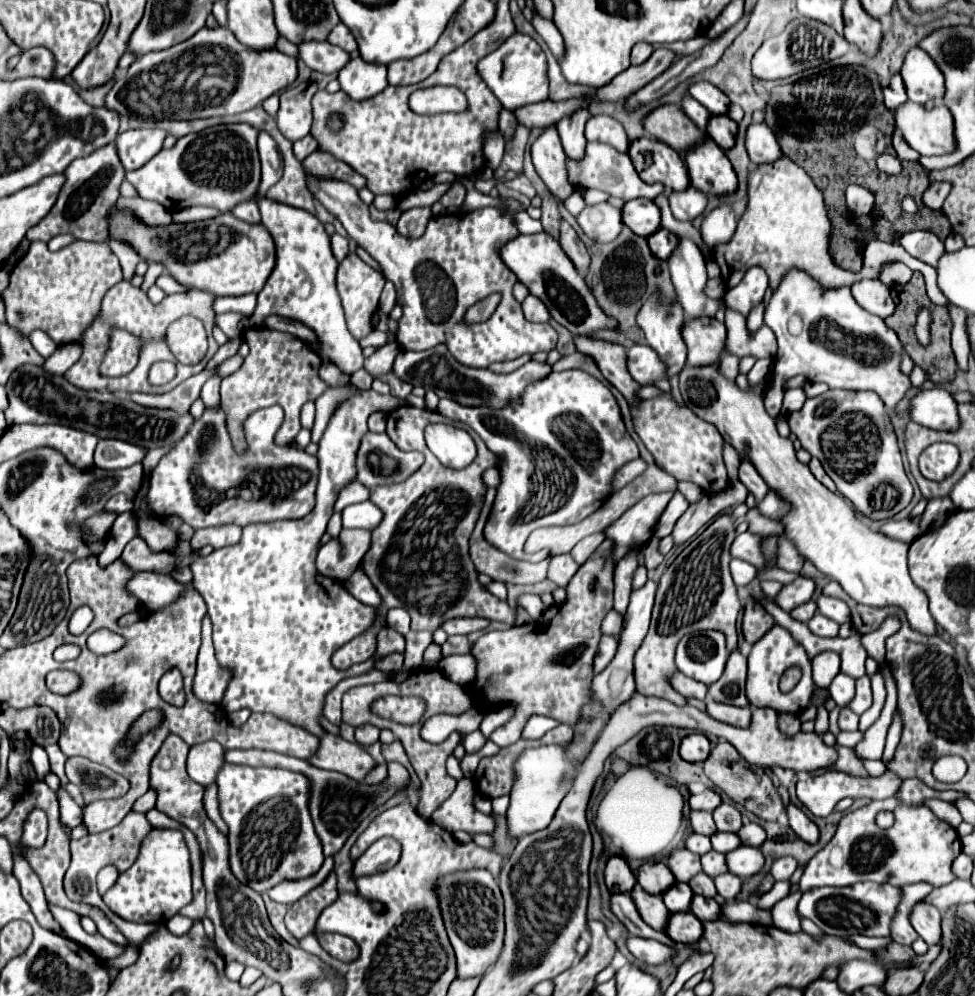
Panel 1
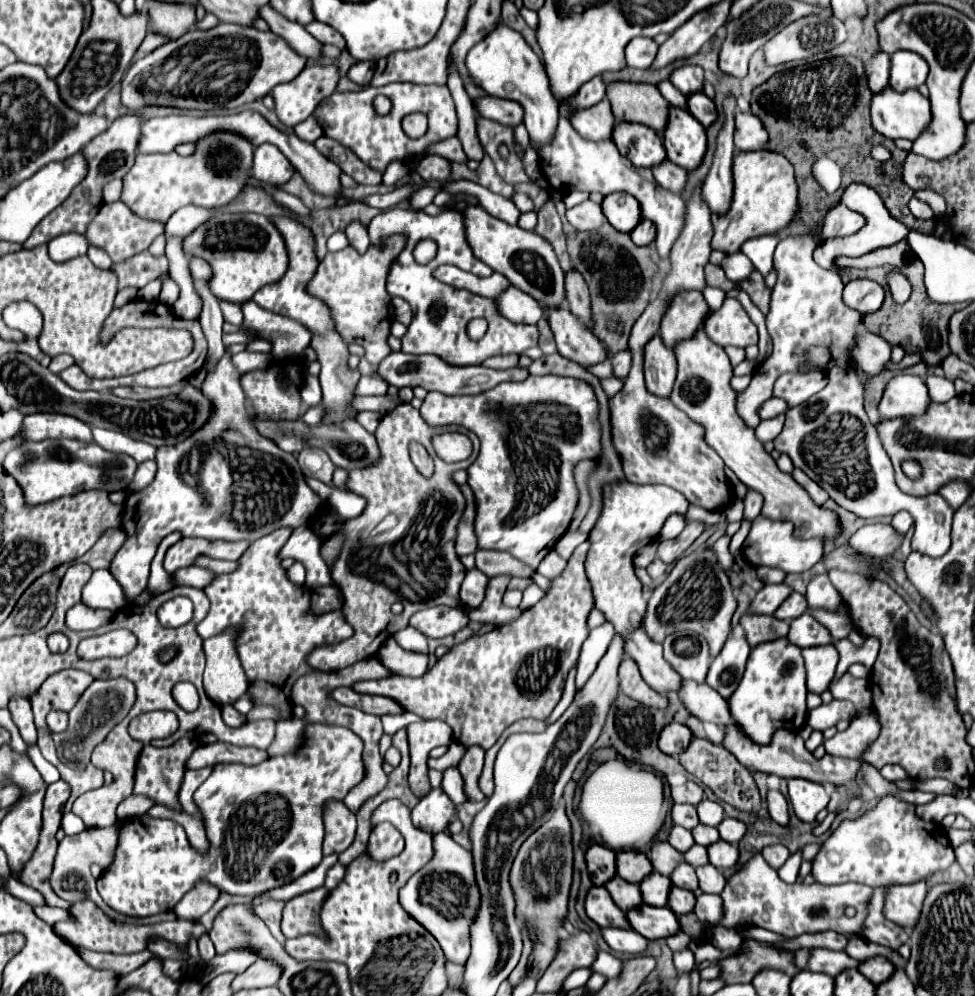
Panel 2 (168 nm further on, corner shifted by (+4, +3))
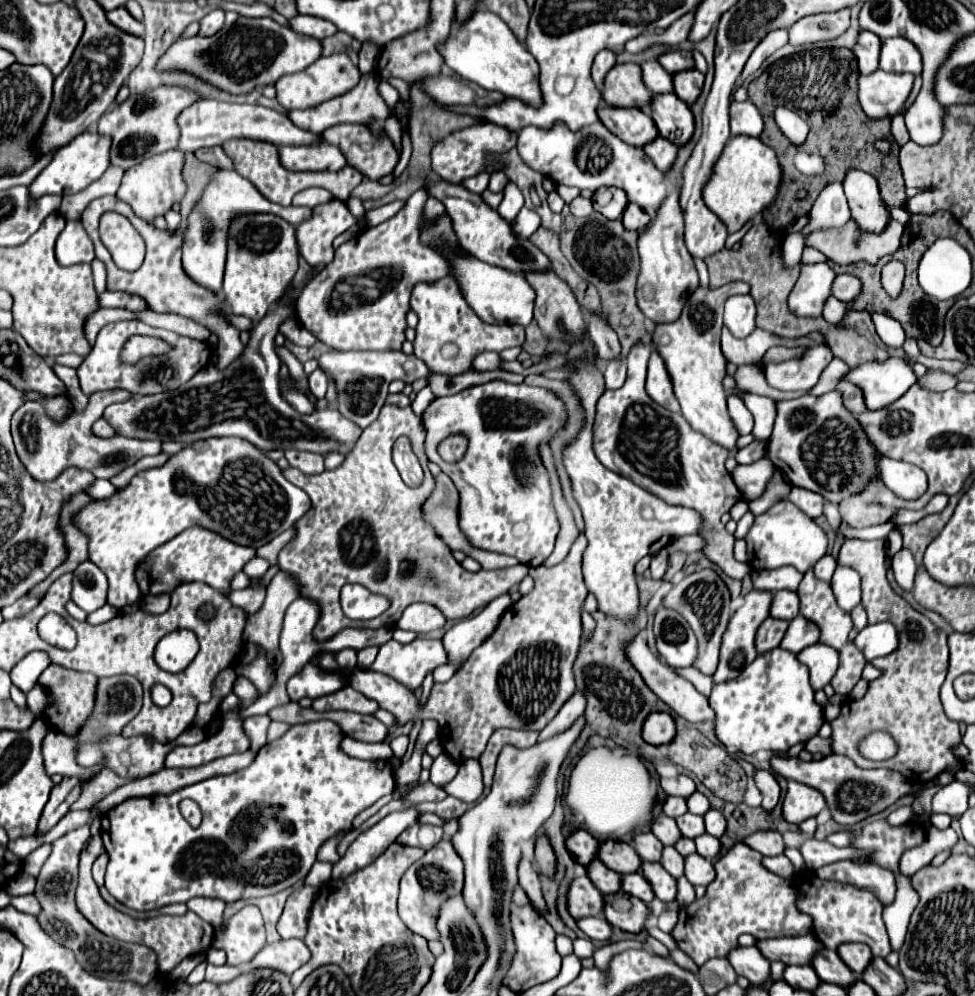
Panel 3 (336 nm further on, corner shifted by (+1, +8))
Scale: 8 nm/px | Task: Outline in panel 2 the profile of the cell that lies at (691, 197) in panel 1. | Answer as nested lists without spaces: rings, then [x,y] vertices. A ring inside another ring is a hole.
[[[664,161],[660,167],[654,167],[652,173],[654,173],[656,181],[658,181],[664,189],[668,189],[668,191],[672,191],[672,193],[676,193],[676,195],[680,195],[680,193],[684,191],[686,181],[688,181],[688,171],[684,171],[682,167],[676,167],[676,165],[670,163],[670,161]]]

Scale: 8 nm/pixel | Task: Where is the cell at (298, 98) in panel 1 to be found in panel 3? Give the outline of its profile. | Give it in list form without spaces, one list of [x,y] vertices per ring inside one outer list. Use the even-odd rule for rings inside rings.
[[[333,54],[333,56],[321,56],[317,62],[307,66],[301,72],[283,76],[277,80],[277,100],[285,110],[305,110],[311,106],[317,106],[329,98],[335,98],[347,90],[351,90],[359,82],[361,74],[355,68],[355,64],[345,54]]]

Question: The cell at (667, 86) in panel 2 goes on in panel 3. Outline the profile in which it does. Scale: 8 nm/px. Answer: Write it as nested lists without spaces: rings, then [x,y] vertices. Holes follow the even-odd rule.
[[[641,62],[641,74],[643,74],[643,84],[647,86],[647,90],[651,90],[653,94],[663,94],[667,90],[673,92],[671,86],[671,74],[667,74],[663,70],[663,66],[659,66],[659,62]]]

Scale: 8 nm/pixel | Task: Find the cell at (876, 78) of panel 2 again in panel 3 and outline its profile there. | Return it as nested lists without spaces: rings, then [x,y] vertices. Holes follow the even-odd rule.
[[[869,30],[859,32],[853,52],[861,74],[871,74],[871,70],[879,68],[879,46],[881,46],[881,40],[873,32]]]

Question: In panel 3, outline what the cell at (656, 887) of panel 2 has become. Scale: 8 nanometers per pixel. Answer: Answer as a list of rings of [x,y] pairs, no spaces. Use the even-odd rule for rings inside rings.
[[[639,872],[621,876],[621,890],[623,890],[625,894],[631,894],[631,896],[643,900],[645,904],[649,904],[649,902],[655,898],[653,892],[651,892],[651,886],[647,886],[647,880],[645,880],[643,874],[639,874]]]

